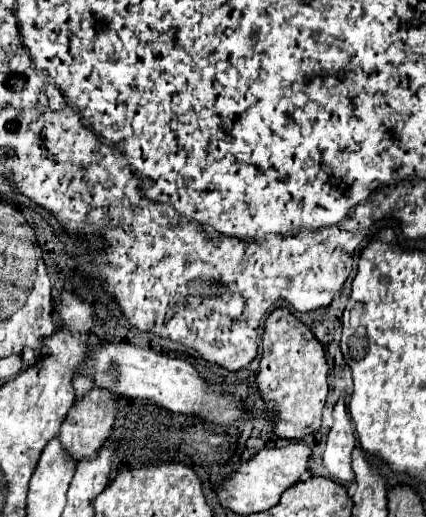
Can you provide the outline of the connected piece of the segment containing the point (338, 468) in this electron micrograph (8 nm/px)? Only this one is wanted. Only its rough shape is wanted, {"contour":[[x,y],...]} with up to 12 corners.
{"contour":[[345,396],[333,410],[323,464],[333,480],[353,482],[357,444]]}

